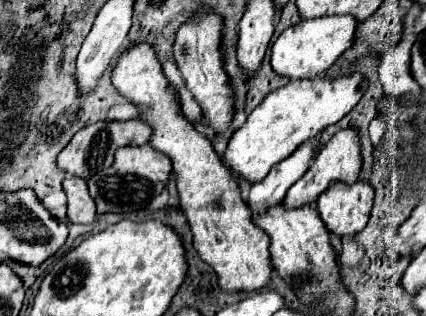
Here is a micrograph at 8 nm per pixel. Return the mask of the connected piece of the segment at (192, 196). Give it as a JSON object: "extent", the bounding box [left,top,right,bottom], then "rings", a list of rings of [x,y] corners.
{"extent":[111,44,271,292],"rings":[[[149,44],[131,46],[117,62],[111,74],[113,86],[131,102],[141,106],[147,124],[153,126],[151,146],[173,160],[173,172],[177,174],[177,188],[181,196],[181,208],[187,216],[193,234],[193,246],[203,262],[207,262],[215,274],[223,292],[249,292],[261,290],[271,282],[271,252],[269,236],[251,220],[251,210],[241,200],[239,182],[231,170],[223,166],[215,154],[211,140],[197,132],[195,124],[179,112],[179,100],[171,94],[169,82],[161,64]]]}

